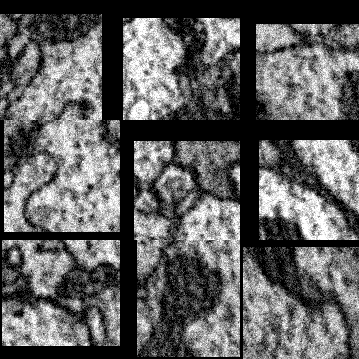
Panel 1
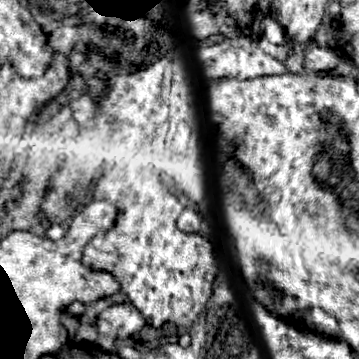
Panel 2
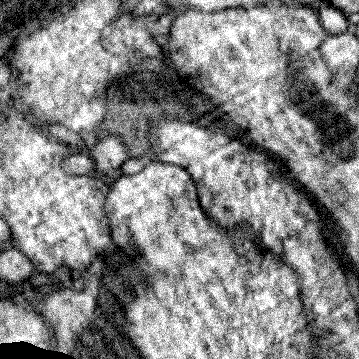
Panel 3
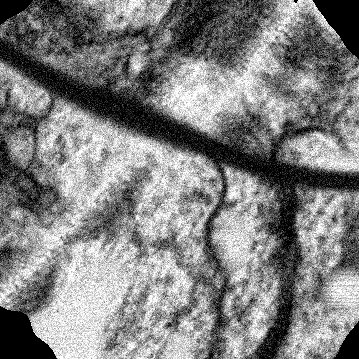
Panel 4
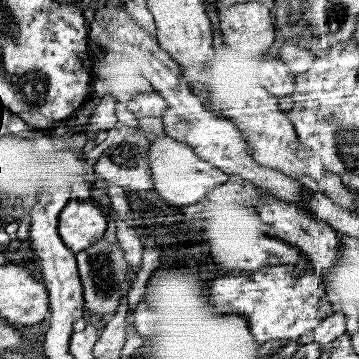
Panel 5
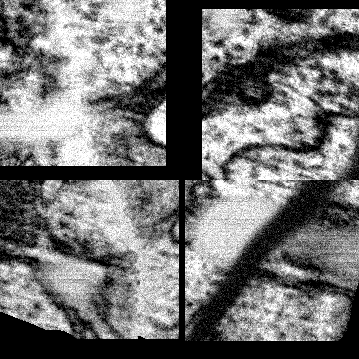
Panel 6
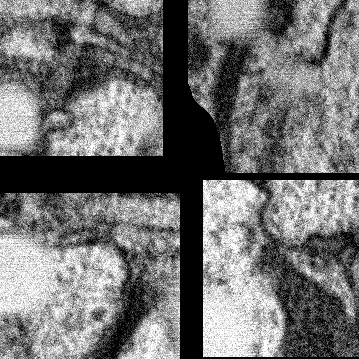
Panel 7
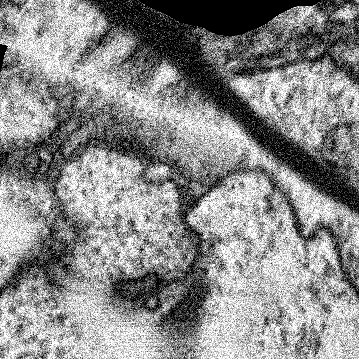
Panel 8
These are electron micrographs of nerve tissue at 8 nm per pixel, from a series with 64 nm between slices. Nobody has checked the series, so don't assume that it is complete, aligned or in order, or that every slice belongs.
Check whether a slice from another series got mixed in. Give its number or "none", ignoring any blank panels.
5

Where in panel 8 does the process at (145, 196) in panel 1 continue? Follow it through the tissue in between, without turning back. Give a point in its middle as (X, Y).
(156, 173)

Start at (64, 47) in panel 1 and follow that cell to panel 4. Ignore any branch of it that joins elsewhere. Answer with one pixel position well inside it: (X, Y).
(178, 103)

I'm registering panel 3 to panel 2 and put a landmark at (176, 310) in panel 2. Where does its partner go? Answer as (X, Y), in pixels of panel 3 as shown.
(69, 254)

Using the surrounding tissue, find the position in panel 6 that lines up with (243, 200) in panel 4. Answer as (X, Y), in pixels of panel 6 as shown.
(248, 122)

